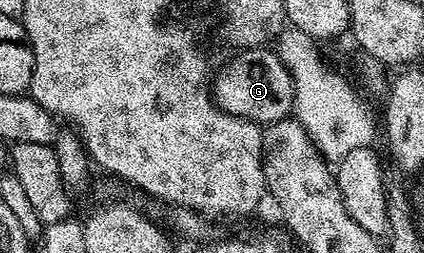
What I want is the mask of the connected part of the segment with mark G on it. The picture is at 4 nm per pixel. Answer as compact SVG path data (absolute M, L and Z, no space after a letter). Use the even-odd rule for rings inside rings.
M245 47L238 57L216 70L211 82L211 92L218 105L236 117L246 117L268 127L274 121L282 121L294 112L297 99L293 76L288 67L281 62L280 52L269 47Z

